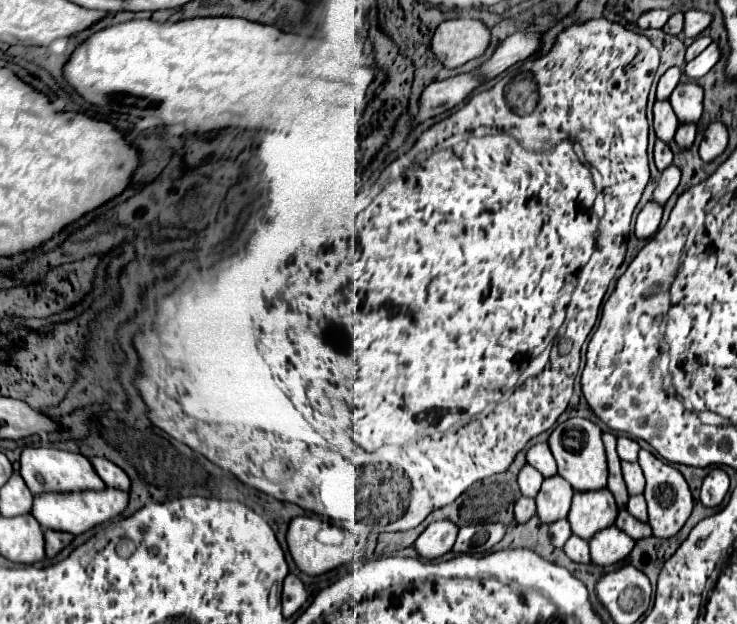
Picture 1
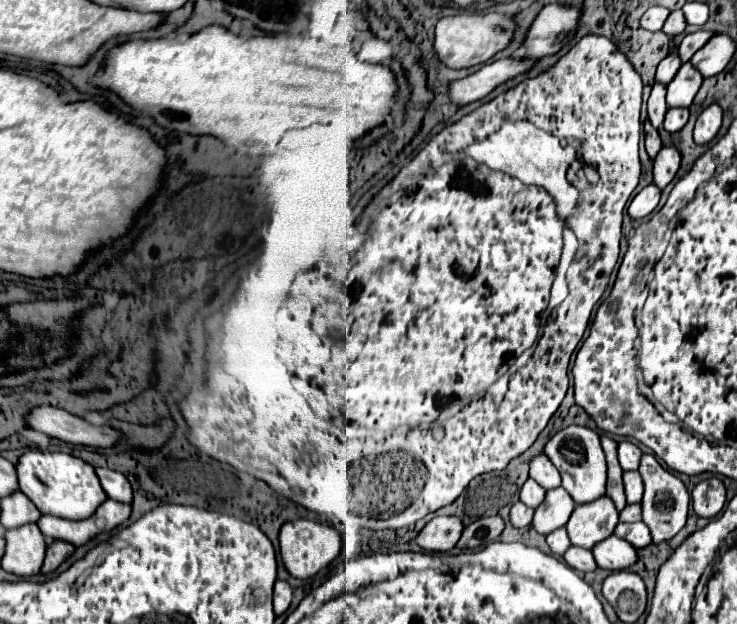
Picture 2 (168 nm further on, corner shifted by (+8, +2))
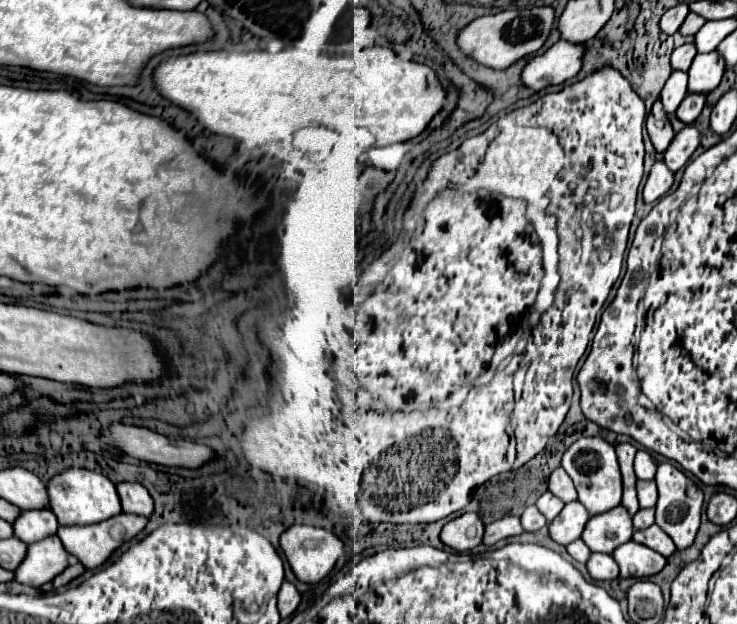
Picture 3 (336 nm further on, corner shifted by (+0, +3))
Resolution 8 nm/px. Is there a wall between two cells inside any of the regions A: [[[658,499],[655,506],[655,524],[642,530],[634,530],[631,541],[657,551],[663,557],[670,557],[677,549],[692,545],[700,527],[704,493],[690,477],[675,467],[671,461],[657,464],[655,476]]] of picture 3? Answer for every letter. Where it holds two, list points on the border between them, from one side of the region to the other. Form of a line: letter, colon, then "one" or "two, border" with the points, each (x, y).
A: two, border (654, 524), (667, 536), (677, 548)

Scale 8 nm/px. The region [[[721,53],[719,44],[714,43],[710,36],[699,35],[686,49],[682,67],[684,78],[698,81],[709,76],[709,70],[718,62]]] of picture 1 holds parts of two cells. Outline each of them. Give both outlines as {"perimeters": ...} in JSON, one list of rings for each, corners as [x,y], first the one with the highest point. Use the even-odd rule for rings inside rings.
{"perimeters":[[[[699,35],[695,38],[694,42],[687,47],[684,57],[684,63],[690,62],[700,54],[700,52],[704,51],[704,49],[708,48],[708,45],[712,42],[710,36],[708,35]]],[[[712,41],[708,48],[700,52],[696,58],[684,63],[682,67],[684,78],[698,81],[698,79],[709,76],[709,70],[713,69],[713,66],[718,62],[721,53],[719,44]]]]}

